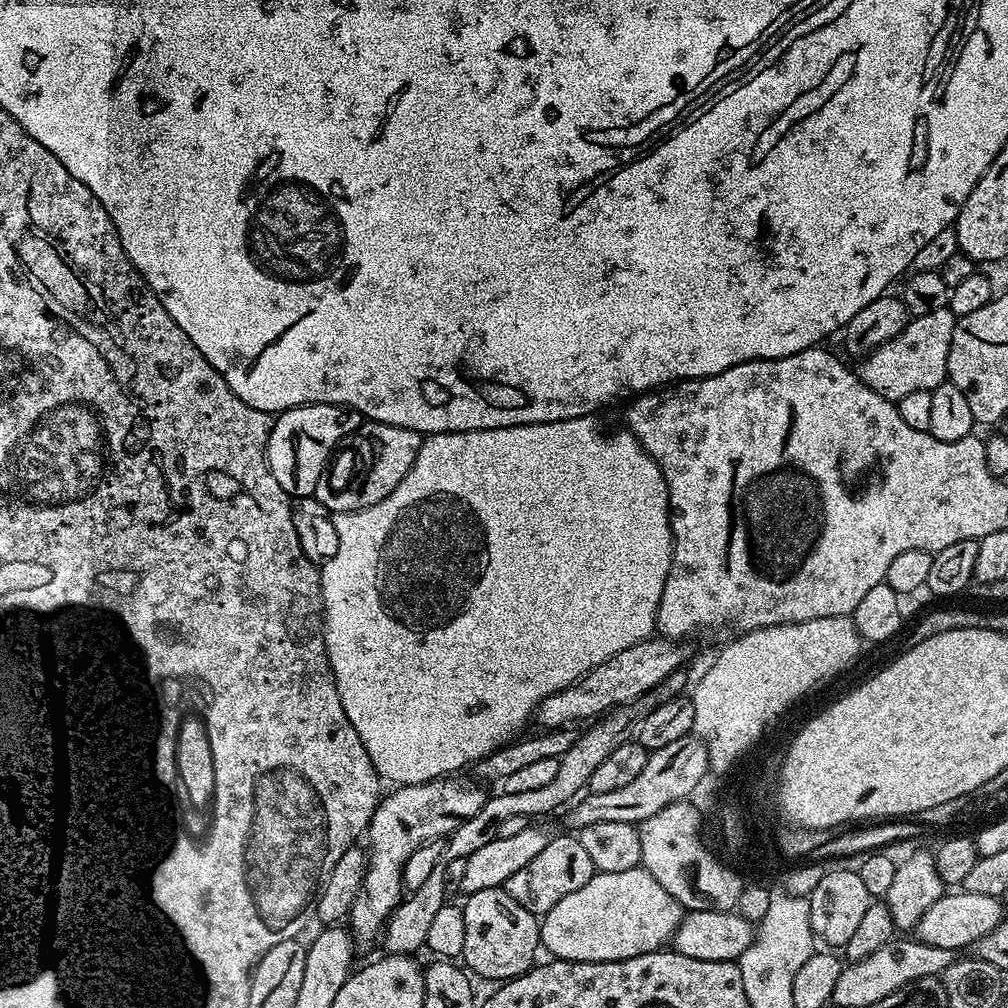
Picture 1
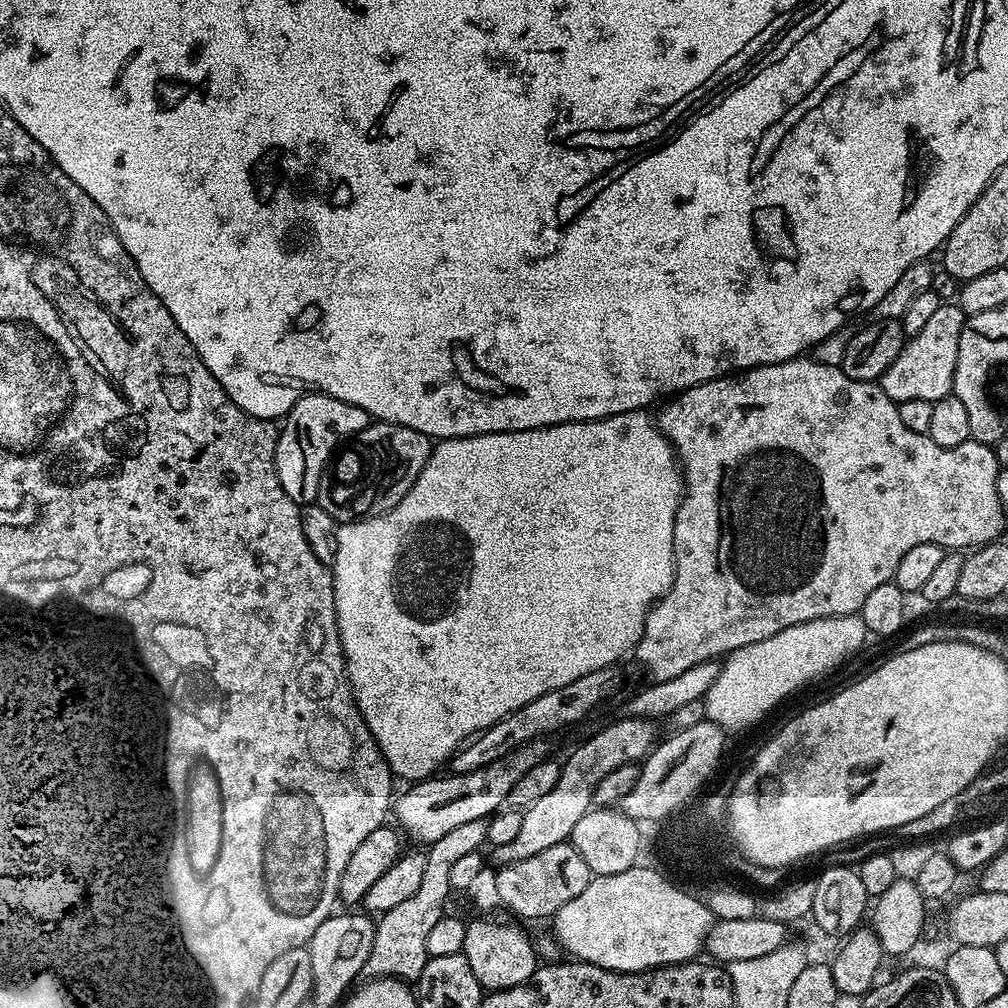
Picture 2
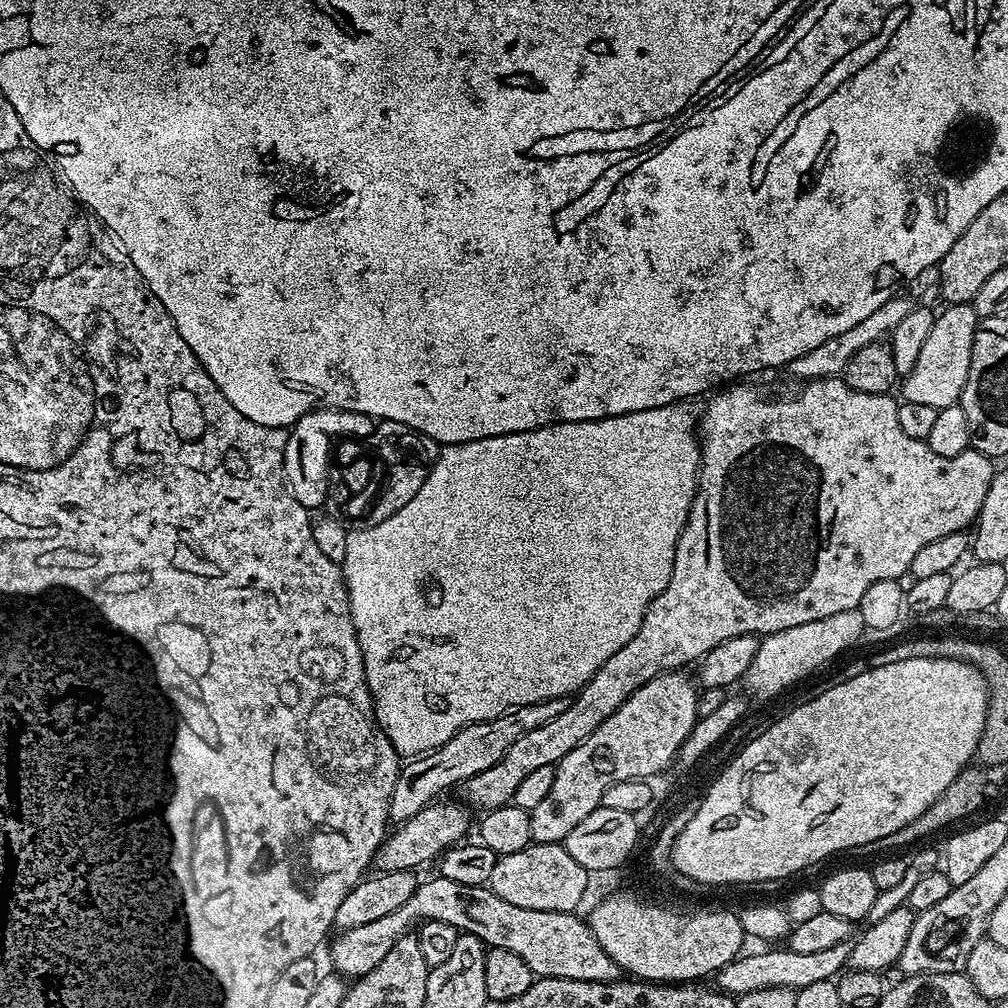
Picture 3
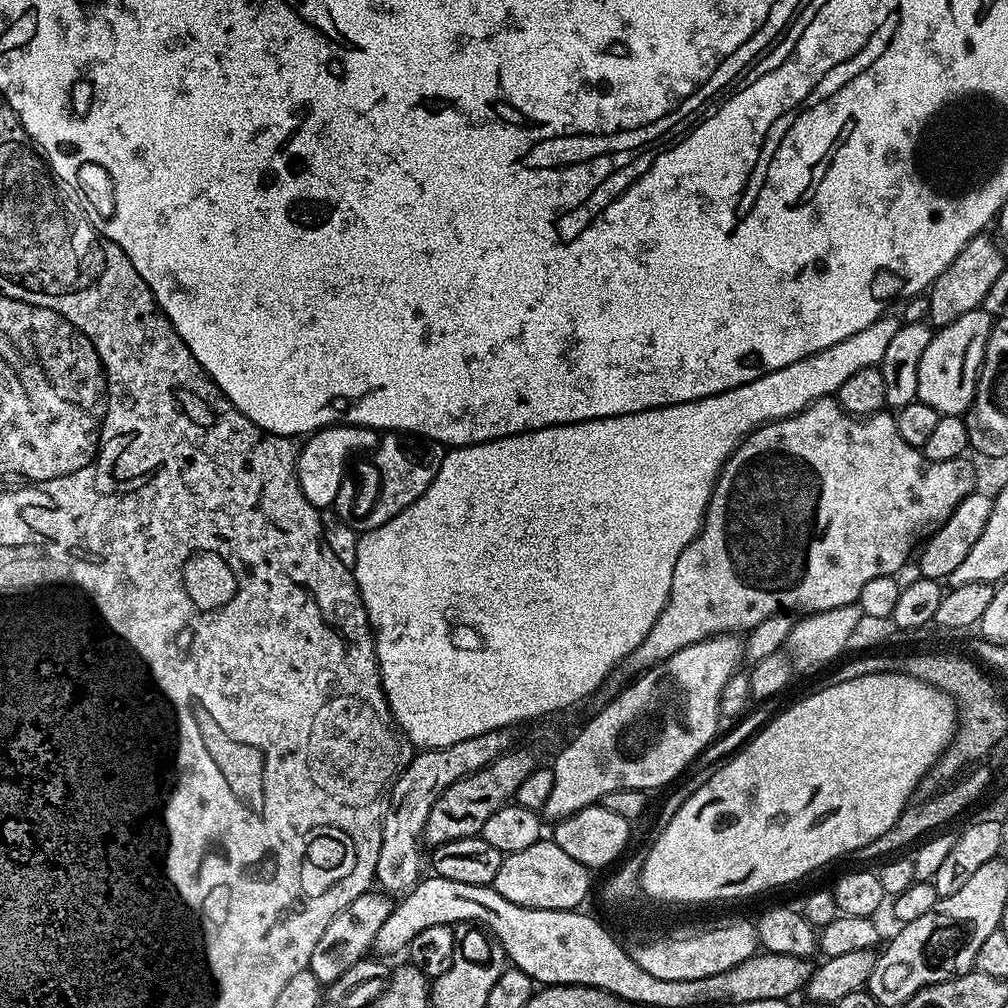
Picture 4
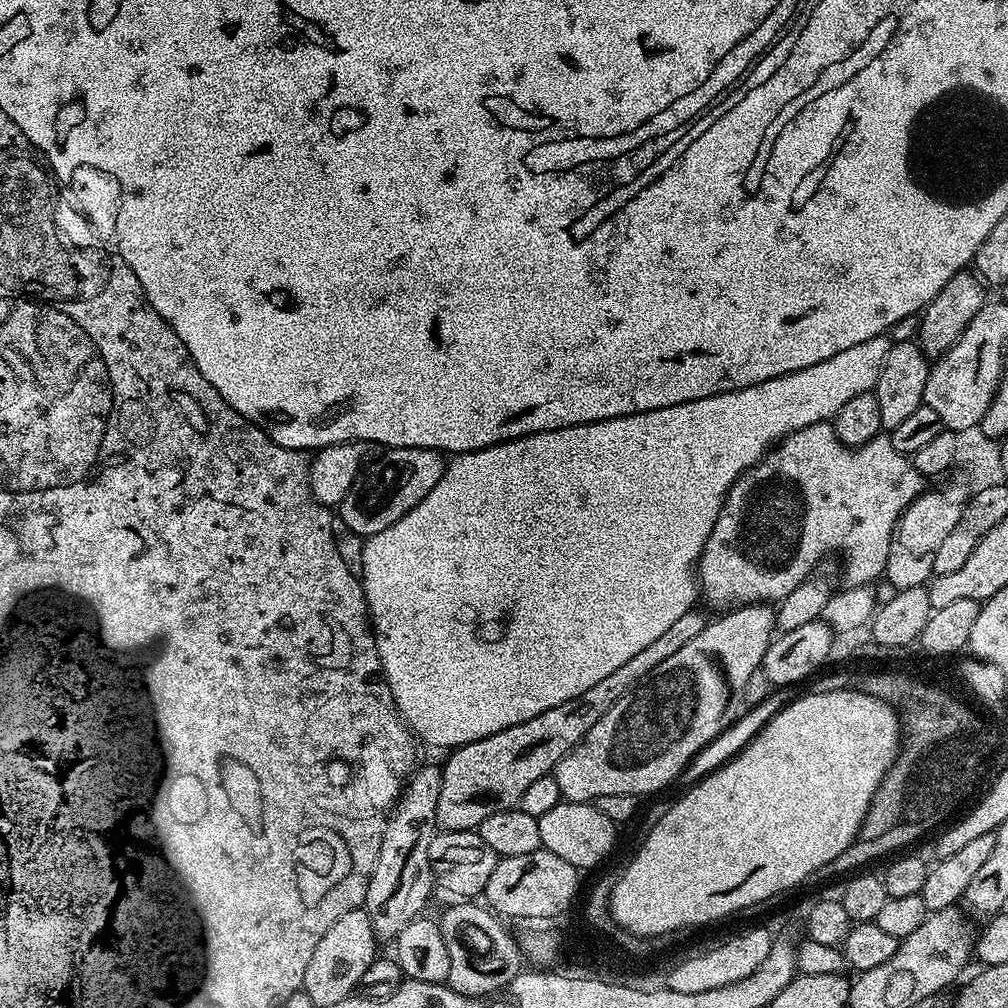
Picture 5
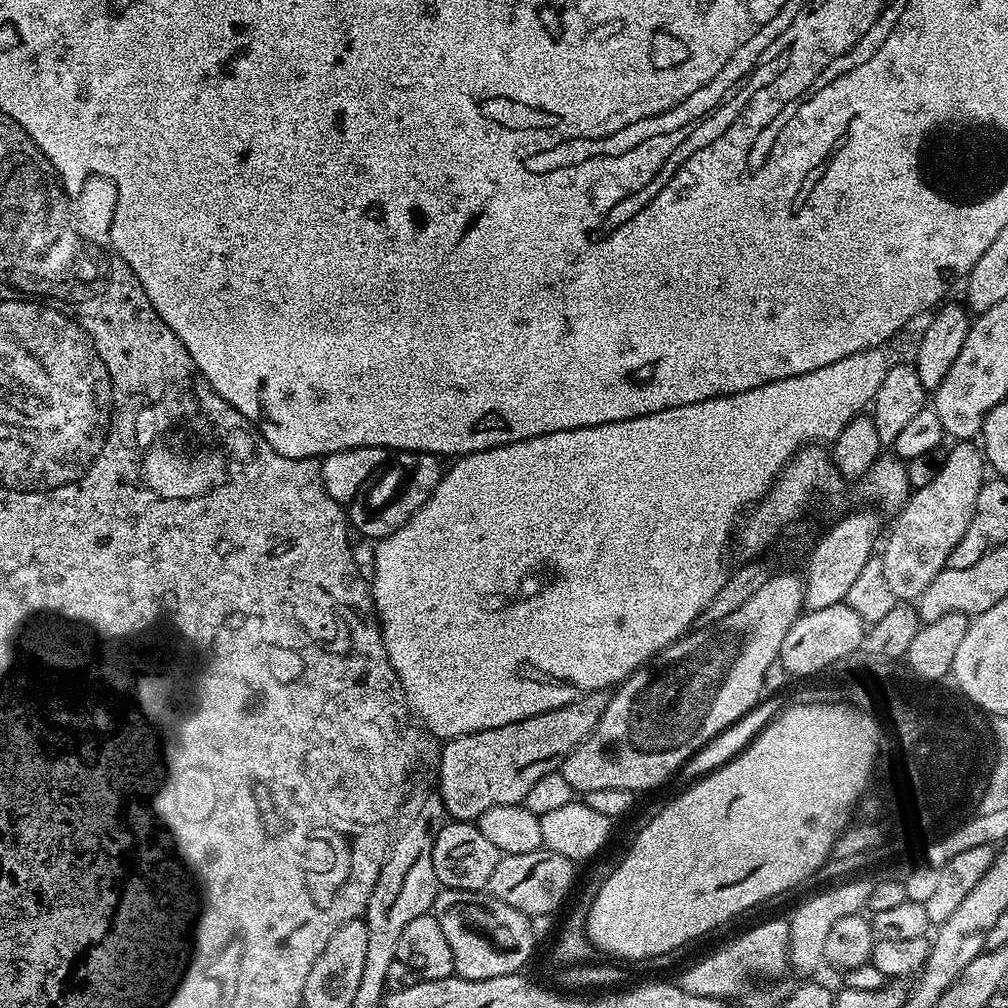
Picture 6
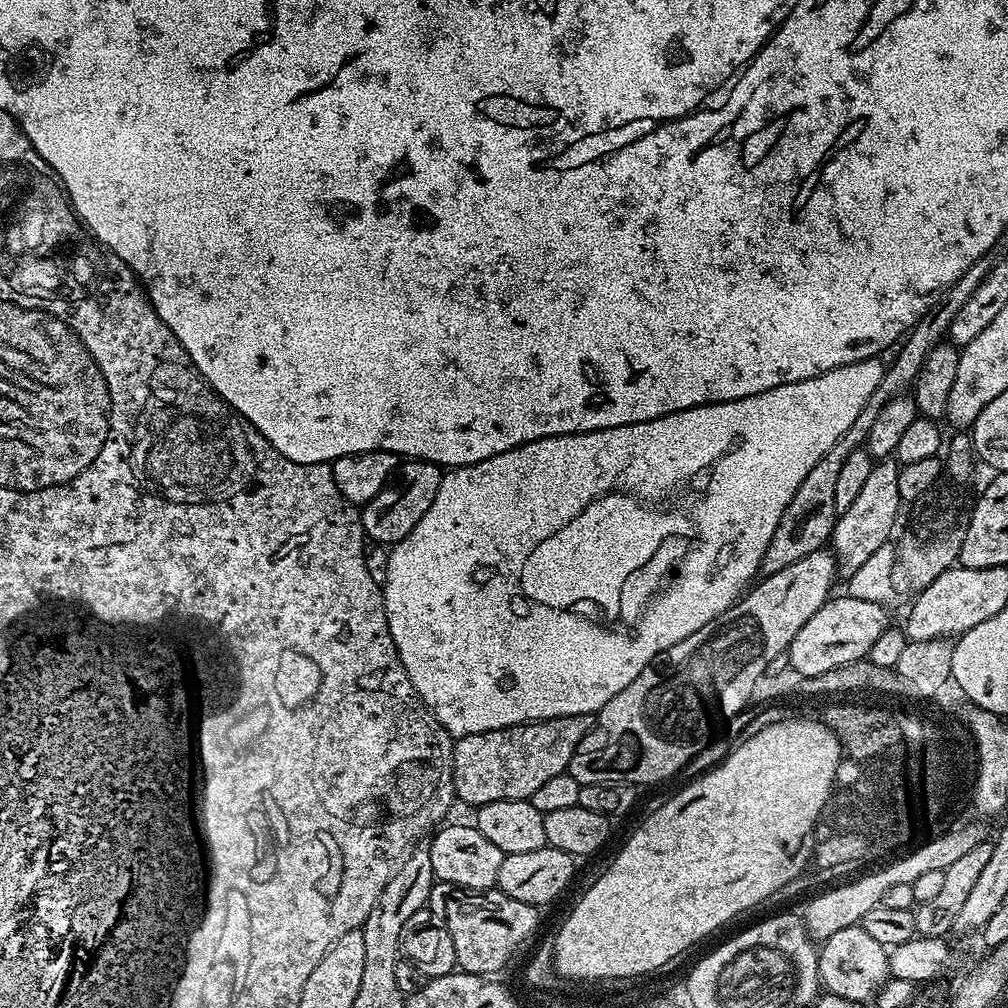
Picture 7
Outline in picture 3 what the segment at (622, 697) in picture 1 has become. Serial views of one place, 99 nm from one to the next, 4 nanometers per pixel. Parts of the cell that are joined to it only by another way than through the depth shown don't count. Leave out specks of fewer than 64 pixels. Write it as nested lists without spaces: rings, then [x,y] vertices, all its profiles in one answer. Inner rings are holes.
[[[564,696],[514,708],[496,719],[468,724],[442,747],[409,759],[401,767],[398,778],[394,782],[394,790],[388,799],[389,821],[393,825],[398,825],[414,818],[427,804],[433,803],[434,798],[443,797],[440,795],[447,788],[455,789],[470,778],[474,778],[474,774],[482,774],[482,770],[490,770],[490,766],[494,766],[494,762],[498,762],[498,758],[502,758],[502,754],[506,754],[506,750],[510,750],[510,746],[514,746],[514,742],[522,738],[522,734],[529,733],[530,730],[550,722],[553,718],[558,718],[567,706],[569,706],[569,699]]]

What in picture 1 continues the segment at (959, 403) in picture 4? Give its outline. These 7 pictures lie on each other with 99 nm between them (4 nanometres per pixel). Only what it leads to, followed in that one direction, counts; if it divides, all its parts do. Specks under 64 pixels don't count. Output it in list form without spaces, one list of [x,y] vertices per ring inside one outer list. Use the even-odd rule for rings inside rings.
[[[948,308],[909,319],[902,334],[890,338],[890,342],[878,345],[869,356],[859,361],[860,380],[870,386],[870,390],[893,402],[906,398],[906,394],[914,390],[931,392],[948,380],[950,338],[954,334],[957,319]]]

